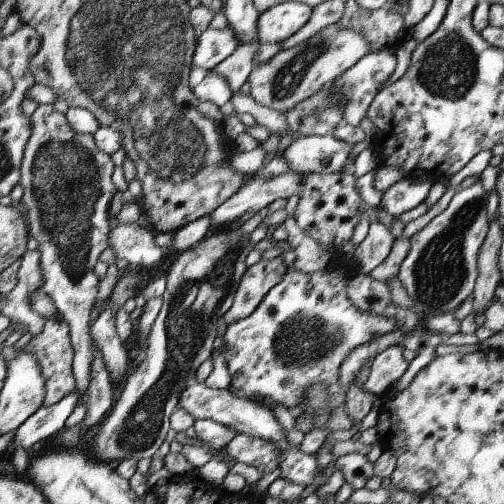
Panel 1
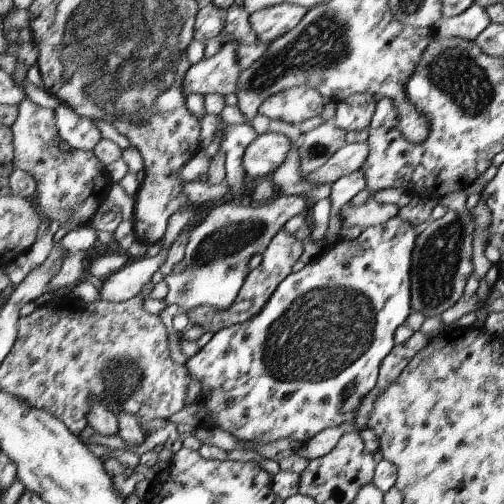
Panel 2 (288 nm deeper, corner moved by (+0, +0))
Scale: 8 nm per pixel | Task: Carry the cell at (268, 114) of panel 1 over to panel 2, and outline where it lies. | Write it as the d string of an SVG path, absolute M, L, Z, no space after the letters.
M223 40L221 50L209 58L199 60L197 64L189 66L185 78L183 78L183 94L235 94L237 92L237 78L241 74L239 62L235 58L235 48L239 42L235 40Z

